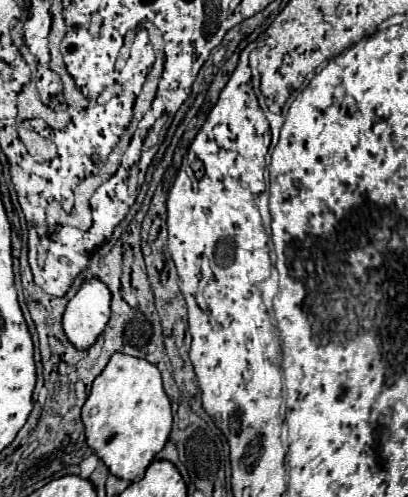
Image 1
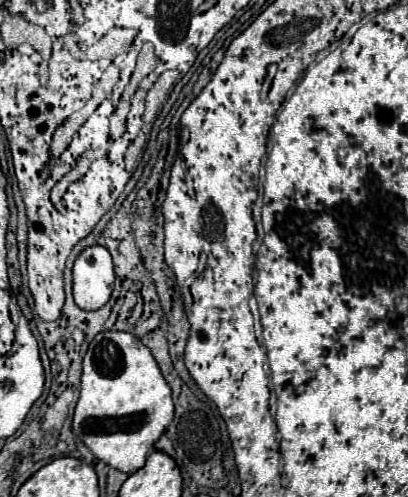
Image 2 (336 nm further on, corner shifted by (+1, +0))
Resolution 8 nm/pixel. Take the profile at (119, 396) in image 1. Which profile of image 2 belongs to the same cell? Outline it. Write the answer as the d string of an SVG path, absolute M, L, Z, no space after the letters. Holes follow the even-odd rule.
M102 331L98 333L84 355L84 371L82 371L82 387L80 399L74 409L72 431L78 439L86 443L86 447L106 465L122 471L134 473L144 463L148 453L154 449L154 443L166 431L168 423L174 417L174 403L170 385L164 381L156 359L150 349L132 333L126 331Z

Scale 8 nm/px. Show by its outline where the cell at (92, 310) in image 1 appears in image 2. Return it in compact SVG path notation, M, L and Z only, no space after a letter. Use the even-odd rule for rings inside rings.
M102 245L86 247L74 261L74 301L80 309L94 311L108 303L114 287L112 255Z

